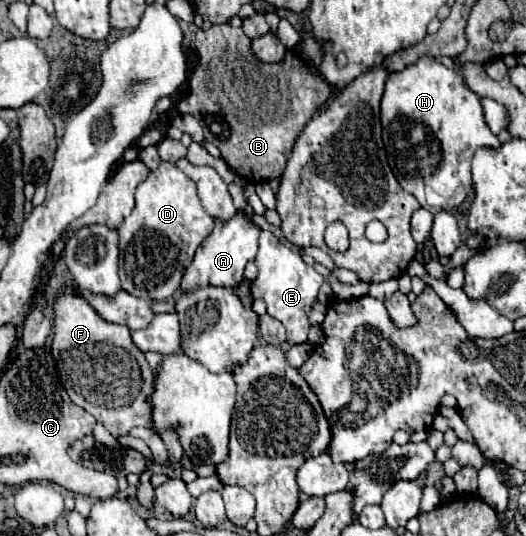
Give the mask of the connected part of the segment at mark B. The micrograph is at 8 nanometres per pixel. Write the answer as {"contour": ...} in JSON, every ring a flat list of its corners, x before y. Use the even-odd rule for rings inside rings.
{"contour":[[216,24,208,30,200,28,196,32,196,50,199,64,190,78,190,96,180,102,178,110,198,118,204,128,204,138,220,150,224,162,240,178,246,178,248,182,278,178,286,166,286,152,292,148,296,136,314,112,330,98,330,86,316,76,294,50,288,50,286,58,278,63,260,62,252,50,252,40,242,32,242,28,230,24]]}

